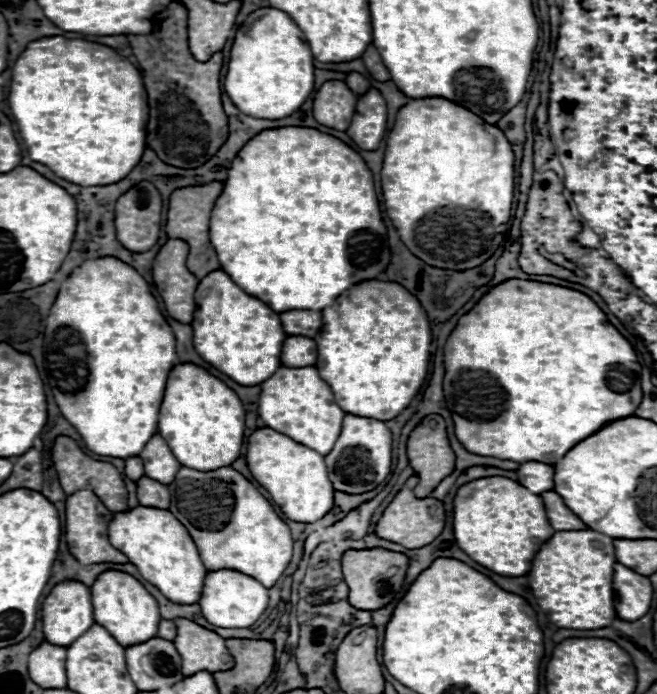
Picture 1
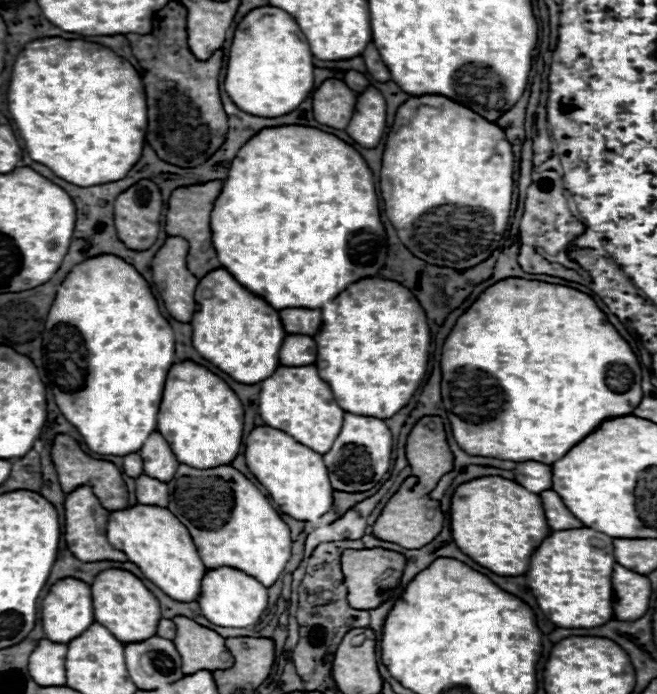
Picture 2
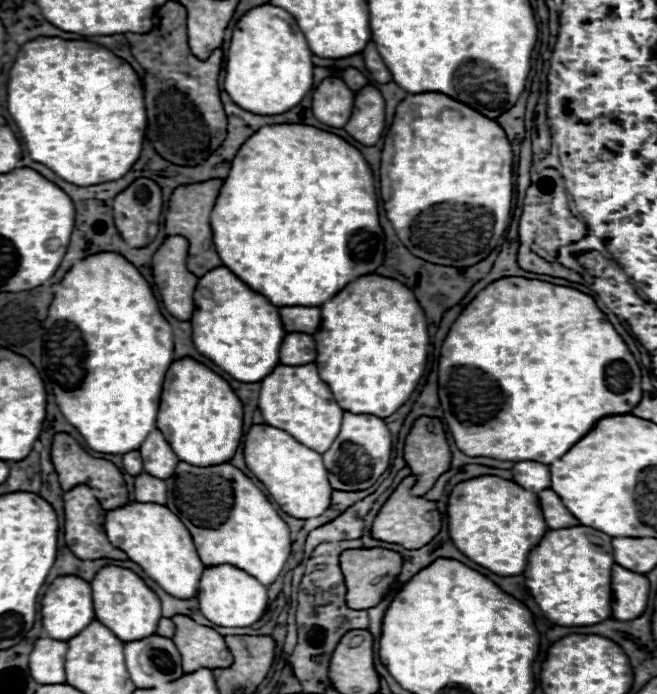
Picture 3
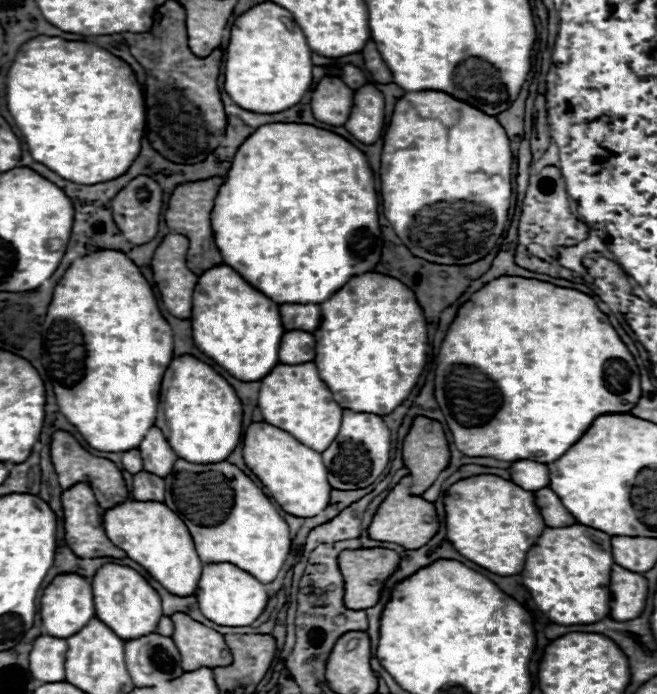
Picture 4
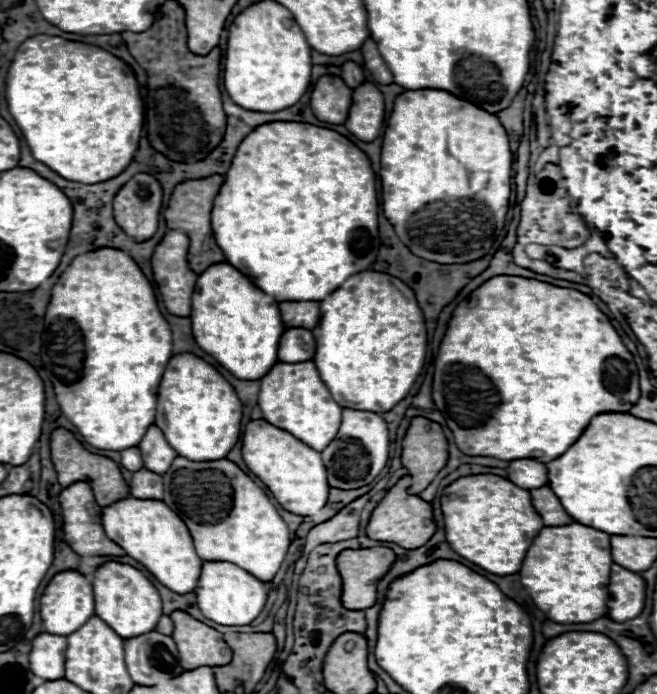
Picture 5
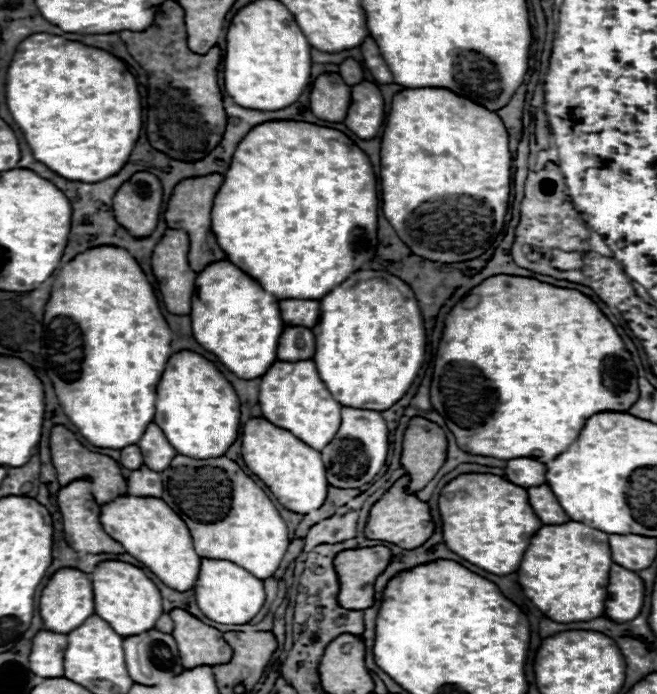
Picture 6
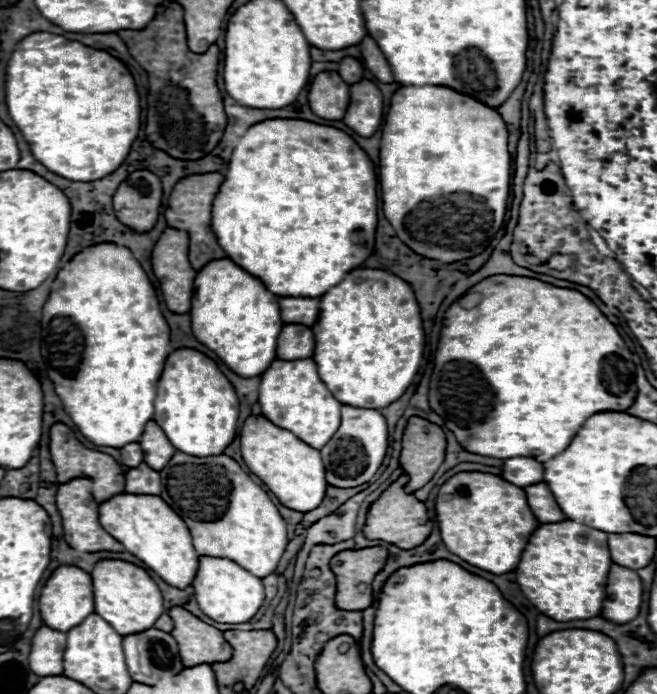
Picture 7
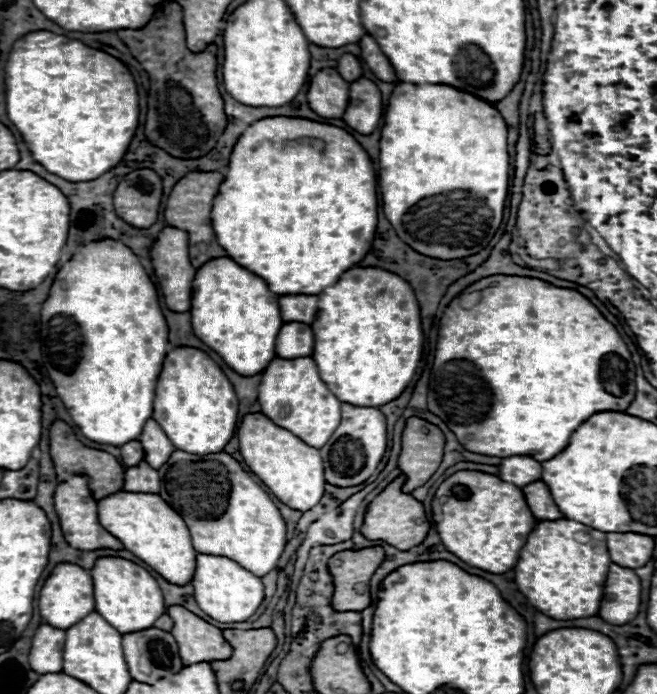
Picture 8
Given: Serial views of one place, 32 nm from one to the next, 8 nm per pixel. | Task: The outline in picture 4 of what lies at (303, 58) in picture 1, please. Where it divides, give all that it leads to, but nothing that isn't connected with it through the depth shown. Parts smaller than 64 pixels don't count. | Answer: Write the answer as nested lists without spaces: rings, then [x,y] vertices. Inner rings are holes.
[[[262,2],[250,10],[246,10],[232,26],[230,34],[230,46],[226,52],[226,68],[224,68],[224,90],[228,96],[244,110],[256,112],[256,114],[276,114],[292,108],[302,100],[302,96],[312,86],[312,52],[306,48],[306,38],[302,36],[302,30],[298,24],[294,24],[294,18],[286,8],[278,8],[276,4]]]

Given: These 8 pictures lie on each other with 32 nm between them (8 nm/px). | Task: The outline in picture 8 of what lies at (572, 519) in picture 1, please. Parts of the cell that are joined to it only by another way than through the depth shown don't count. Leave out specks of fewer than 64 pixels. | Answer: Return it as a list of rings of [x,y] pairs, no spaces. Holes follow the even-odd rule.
[[[532,482],[522,488],[526,496],[526,504],[530,506],[536,520],[560,520],[562,512],[554,504],[554,498],[550,496],[550,490],[544,482]]]

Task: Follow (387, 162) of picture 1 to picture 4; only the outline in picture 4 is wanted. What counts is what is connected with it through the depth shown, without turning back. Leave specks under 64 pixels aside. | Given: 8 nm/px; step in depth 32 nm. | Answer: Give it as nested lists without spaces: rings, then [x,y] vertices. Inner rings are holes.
[[[406,92],[394,108],[392,122],[384,134],[384,148],[382,148],[382,168],[380,168],[380,182],[382,182],[382,202],[384,202],[384,214],[390,220],[394,232],[404,242],[404,246],[418,258],[424,258],[434,264],[448,264],[448,266],[466,266],[482,260],[490,250],[498,244],[498,240],[504,234],[506,222],[508,222],[508,210],[510,210],[510,196],[512,196],[512,162],[514,154],[510,150],[510,140],[500,126],[496,118],[480,114],[470,104],[462,104],[460,100],[454,100],[452,96],[446,96],[442,92]]]

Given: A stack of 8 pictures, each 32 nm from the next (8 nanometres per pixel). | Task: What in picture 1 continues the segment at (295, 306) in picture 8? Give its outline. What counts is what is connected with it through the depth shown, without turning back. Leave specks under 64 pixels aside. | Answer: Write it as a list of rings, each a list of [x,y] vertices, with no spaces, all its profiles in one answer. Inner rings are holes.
[[[290,310],[280,314],[282,328],[288,336],[310,336],[314,338],[322,328],[322,314],[312,310]]]

